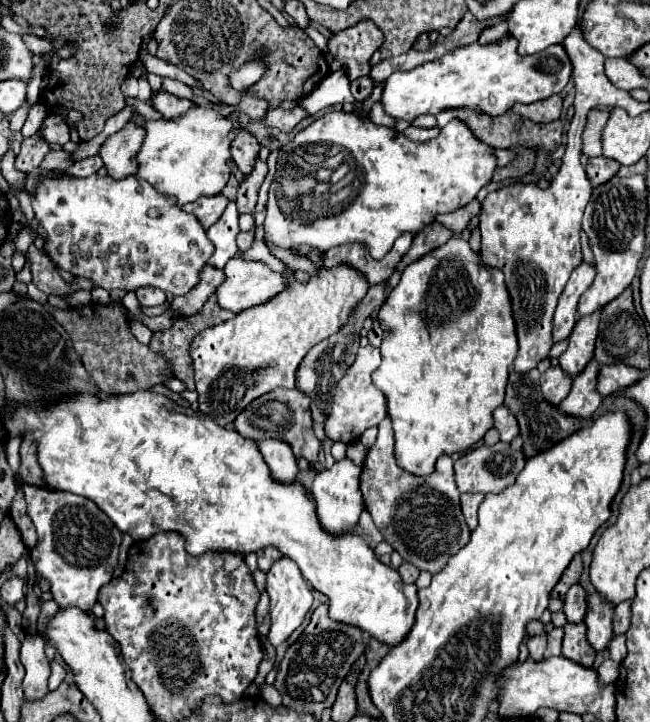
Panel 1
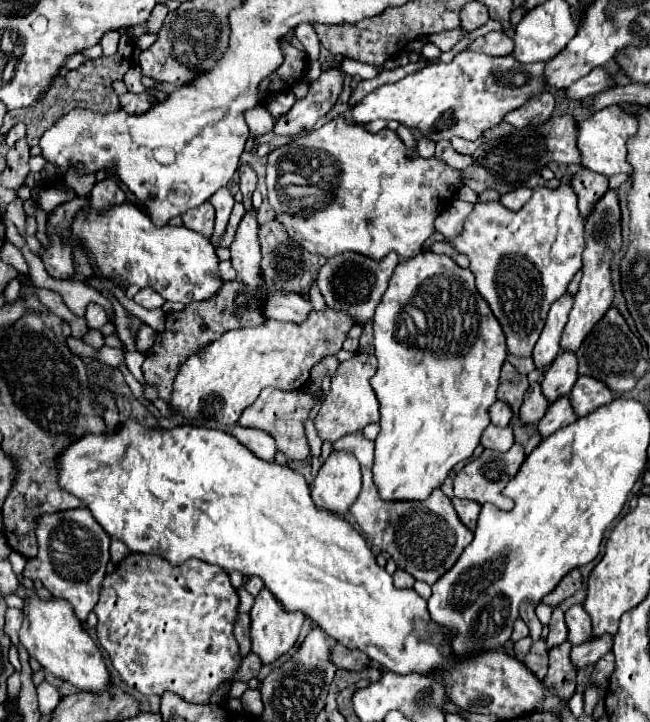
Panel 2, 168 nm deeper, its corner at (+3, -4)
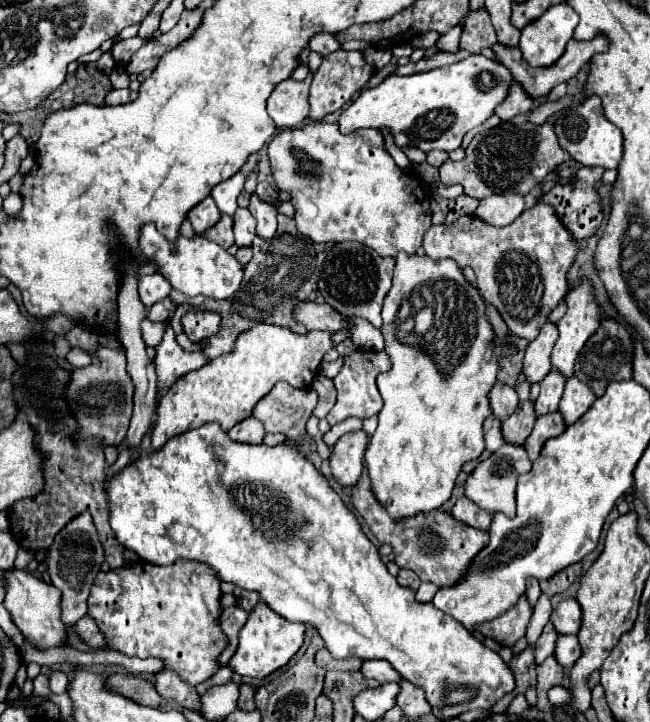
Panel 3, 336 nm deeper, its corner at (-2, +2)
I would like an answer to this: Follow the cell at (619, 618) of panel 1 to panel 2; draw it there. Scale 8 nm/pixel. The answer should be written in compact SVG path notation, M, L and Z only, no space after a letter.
M604 635L602 639L596 641L588 641L582 645L576 645L570 649L570 661L574 663L574 667L584 669L588 665L594 665L602 655L606 655L612 647L612 637Z

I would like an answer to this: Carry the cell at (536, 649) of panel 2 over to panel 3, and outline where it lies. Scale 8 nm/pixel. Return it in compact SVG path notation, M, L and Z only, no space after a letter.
M533 647L525 649L523 653L515 655L509 663L515 679L517 679L517 687L513 691L513 695L517 693L525 693L527 689L535 687L537 681L537 665L535 665L535 655L533 655Z

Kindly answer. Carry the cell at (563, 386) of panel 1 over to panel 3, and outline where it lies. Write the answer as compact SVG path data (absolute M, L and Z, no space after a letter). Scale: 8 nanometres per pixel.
M527 399L521 401L517 411L503 421L501 429L503 429L503 437L511 443L525 443L525 439L529 437L533 425L537 421L537 413L535 413L535 401Z

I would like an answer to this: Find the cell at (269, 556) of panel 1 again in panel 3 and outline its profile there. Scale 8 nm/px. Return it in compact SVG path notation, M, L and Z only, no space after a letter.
M236 587L232 594L239 601L239 605L243 605L247 611L251 611L259 601L259 593L255 593L255 591L244 591Z

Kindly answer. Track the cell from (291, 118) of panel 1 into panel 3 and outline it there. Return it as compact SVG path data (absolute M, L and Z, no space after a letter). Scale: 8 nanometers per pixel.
M335 51L327 57L323 57L323 63L319 65L313 81L311 81L311 91L309 91L309 119L311 121L321 121L325 115L339 111L355 91L359 91L369 77L373 75L373 67L365 63L363 55L359 51Z

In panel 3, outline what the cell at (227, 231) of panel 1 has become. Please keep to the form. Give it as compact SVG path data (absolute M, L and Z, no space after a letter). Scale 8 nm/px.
M237 173L213 187L211 197L215 199L219 211L237 211L237 195L241 193L243 183L245 183L245 177Z

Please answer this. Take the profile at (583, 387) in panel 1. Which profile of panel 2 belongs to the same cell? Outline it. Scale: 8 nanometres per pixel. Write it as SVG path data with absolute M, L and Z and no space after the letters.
M562 397L562 399L556 399L548 407L546 415L536 423L536 429L538 429L538 433L542 437L548 437L548 435L556 433L558 429L562 429L562 427L566 427L566 425L570 425L574 421L576 421L576 415L572 413L570 399L568 397Z

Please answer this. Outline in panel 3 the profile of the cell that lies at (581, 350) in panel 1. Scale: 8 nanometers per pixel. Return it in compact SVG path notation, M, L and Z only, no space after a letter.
M551 369L549 375L545 375L545 379L541 381L541 393L535 401L537 415L551 413L559 407L565 383L567 383L567 377L563 377L563 373L555 373L555 369Z

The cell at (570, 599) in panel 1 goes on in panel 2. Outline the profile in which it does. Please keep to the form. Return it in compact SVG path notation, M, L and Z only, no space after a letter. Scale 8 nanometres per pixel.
M558 607L554 609L554 613L552 613L552 619L550 619L548 627L550 627L550 633L548 633L548 637L546 637L546 647L548 647L548 649L552 649L552 647L556 647L556 645L560 645L560 643L564 643L564 641L566 641L564 613L562 613Z

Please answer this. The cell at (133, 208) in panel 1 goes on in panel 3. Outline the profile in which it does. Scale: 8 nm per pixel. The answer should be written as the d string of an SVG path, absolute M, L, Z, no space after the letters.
M147 223L141 225L139 253L147 259L147 263L153 263L157 267L157 273L161 273L175 291L189 297L203 295L211 299L227 299L239 289L239 283L243 279L243 267L239 265L239 261L223 247L215 245L215 241L207 241L207 237L203 235L195 235L191 239L179 235L175 241L169 241L155 229L153 223Z

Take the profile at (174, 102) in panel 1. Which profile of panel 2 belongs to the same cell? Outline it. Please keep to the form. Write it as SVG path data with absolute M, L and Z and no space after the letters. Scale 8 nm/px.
M124 93L118 99L120 99L120 105L126 113L144 113L144 111L150 109L150 105L156 103L156 99L150 97L148 93L138 93L138 95Z

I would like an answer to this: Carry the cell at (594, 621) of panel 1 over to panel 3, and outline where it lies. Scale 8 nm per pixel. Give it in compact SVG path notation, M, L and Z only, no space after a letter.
M565 599L553 611L551 621L561 635L577 635L581 625L581 605L577 599Z

